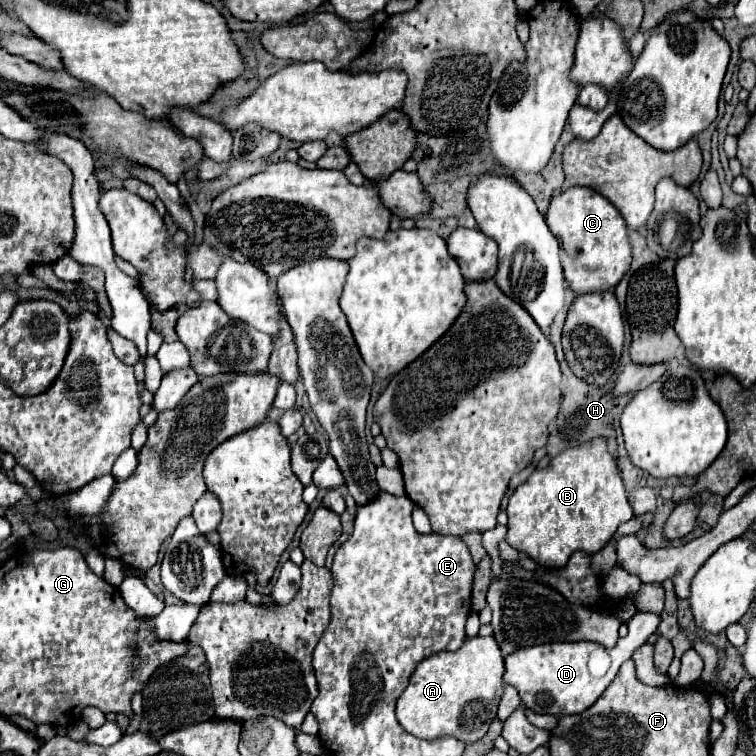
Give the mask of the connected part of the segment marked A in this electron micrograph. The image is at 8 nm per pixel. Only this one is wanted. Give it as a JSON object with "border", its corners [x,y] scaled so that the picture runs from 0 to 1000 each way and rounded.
{"border":[[[649,841],[618,844],[615,852],[604,862],[581,862],[581,865],[560,873],[552,881],[552,886],[546,889],[546,894],[541,899],[541,907],[525,926],[525,952],[541,971],[546,971],[552,976],[573,979],[586,971],[597,971],[615,981],[631,981],[634,976],[642,974],[642,968],[647,966],[647,958],[657,947],[657,934],[660,934],[665,910],[668,910],[665,889],[668,889],[665,865],[663,865],[655,844],[649,844]]]}

